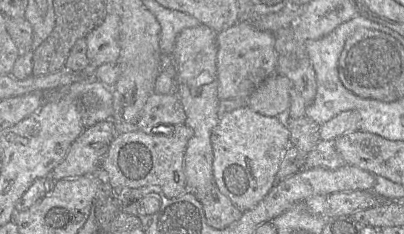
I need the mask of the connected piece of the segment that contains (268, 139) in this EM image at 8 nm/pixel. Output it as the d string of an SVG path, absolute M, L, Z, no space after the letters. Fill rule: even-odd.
M248 106L220 118L211 133L213 178L218 189L241 211L253 209L277 182L277 171L290 145L290 132L283 117L261 115Z

